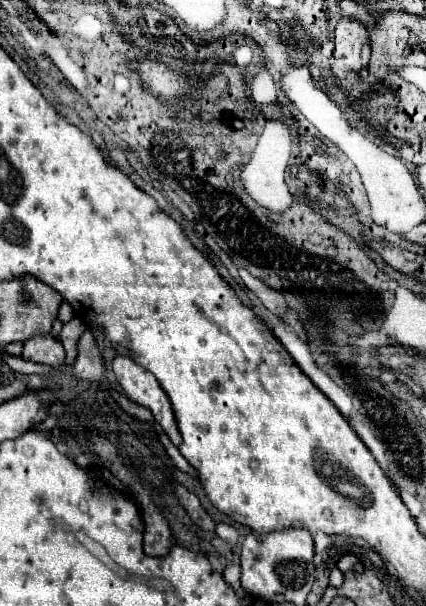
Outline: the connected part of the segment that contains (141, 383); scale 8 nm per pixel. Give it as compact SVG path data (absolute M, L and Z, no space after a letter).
M116 356L112 362L112 370L124 392L130 396L130 400L134 400L140 406L146 406L154 414L154 420L164 428L172 444L178 446L182 442L182 436L176 428L170 400L166 398L166 392L160 388L152 372L144 370L126 356Z

